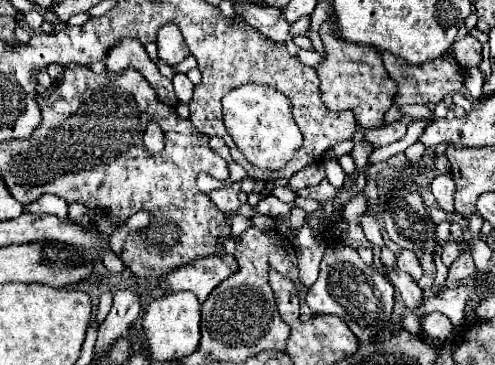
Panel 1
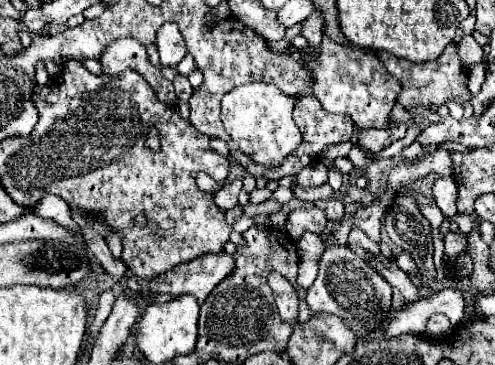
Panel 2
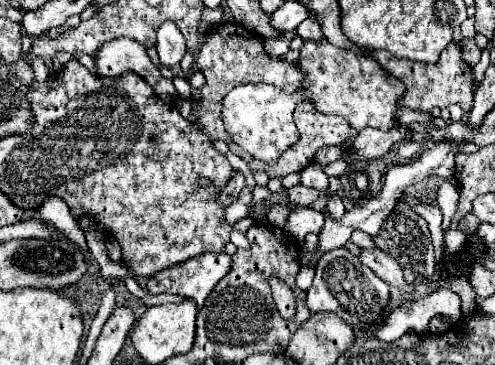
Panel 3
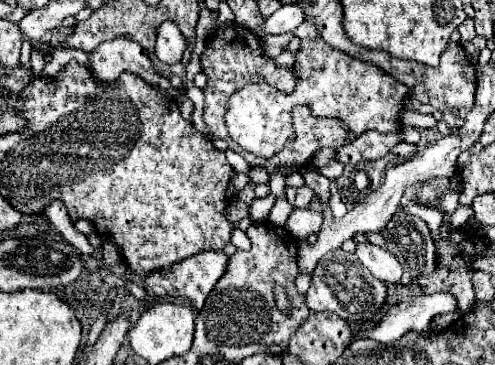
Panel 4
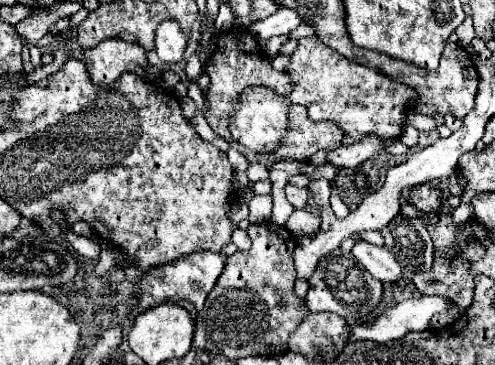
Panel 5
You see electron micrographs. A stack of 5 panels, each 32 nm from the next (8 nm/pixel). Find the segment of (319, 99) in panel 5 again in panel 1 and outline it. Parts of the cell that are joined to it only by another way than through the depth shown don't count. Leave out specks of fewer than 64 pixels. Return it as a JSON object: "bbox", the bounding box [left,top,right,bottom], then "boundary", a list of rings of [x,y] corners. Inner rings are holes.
{"bbox":[316,20,396,128],"boundary":[[[330,20],[320,26],[320,38],[326,46],[328,56],[322,62],[322,66],[316,66],[316,72],[320,76],[320,90],[324,94],[322,100],[326,108],[334,112],[352,110],[360,126],[380,128],[384,112],[394,102],[396,84],[388,78],[388,72],[384,70],[378,48],[364,46],[364,44],[352,44],[350,40],[338,38],[334,34],[334,24]]]}

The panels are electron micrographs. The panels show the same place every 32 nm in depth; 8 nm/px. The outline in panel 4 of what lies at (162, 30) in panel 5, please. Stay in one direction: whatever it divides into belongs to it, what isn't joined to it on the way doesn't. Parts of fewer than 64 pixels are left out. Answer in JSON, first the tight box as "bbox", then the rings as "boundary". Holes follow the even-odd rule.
{"bbox":[156,20,186,64],"boundary":[[[170,20],[160,24],[156,36],[156,56],[164,64],[176,64],[182,60],[184,50],[186,50],[186,38],[178,30],[178,26]]]}

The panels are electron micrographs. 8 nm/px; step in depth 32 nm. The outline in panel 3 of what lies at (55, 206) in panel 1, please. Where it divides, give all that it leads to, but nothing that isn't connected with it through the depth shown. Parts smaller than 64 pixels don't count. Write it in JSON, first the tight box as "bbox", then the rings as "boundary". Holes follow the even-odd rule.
{"bbox":[34,196,88,250],"boundary":[[[48,196],[48,200],[44,200],[44,204],[40,204],[40,208],[36,208],[34,216],[64,230],[64,234],[70,236],[78,248],[88,250],[86,240],[84,240],[84,232],[78,228],[78,222],[68,212],[68,206],[64,204],[64,200],[56,200],[56,196]]]}

